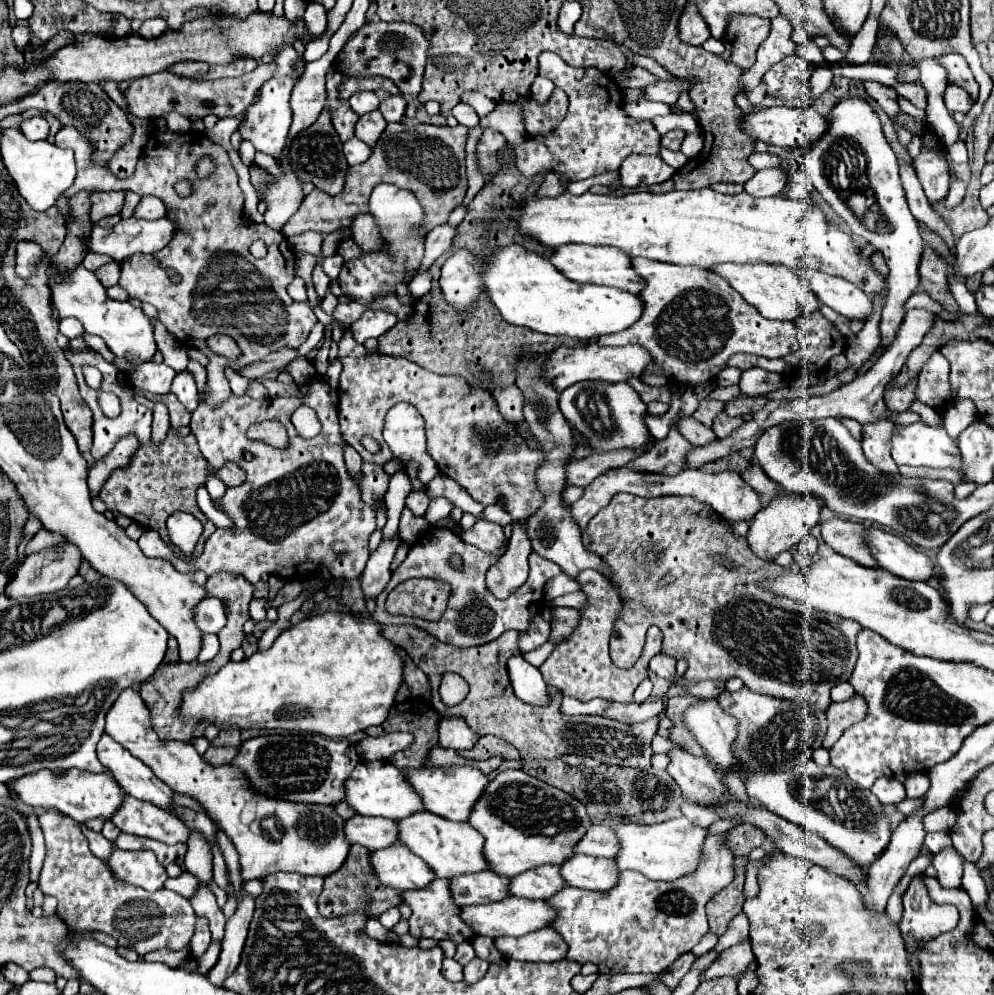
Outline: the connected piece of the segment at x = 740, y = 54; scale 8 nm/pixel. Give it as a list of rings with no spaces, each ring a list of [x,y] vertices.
[[[732,15],[728,17],[728,27],[722,37],[722,43],[726,45],[722,57],[746,71],[754,65],[756,51],[768,35],[770,19],[762,19],[756,15]]]

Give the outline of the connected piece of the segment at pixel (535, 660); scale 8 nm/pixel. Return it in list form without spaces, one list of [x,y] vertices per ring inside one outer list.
[[[546,641],[540,649],[534,649],[534,651],[530,651],[530,653],[524,653],[522,657],[530,663],[530,665],[534,665],[534,667],[540,667],[546,659],[548,659],[548,655],[552,653],[552,649],[554,649],[554,643],[550,643],[550,641]]]

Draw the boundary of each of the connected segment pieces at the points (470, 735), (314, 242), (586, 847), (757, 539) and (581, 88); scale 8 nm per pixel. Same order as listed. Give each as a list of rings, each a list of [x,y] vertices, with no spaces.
[[[444,717],[444,727],[438,727],[440,745],[444,749],[472,749],[474,743],[480,739],[472,729],[462,729],[462,719],[448,719]]]
[[[308,231],[308,233],[302,233],[302,235],[290,237],[290,239],[288,239],[288,245],[290,245],[294,251],[304,251],[304,253],[312,253],[312,255],[320,257],[322,235],[320,235],[320,233],[314,233],[314,231]]]
[[[592,825],[584,839],[574,847],[576,853],[586,853],[594,857],[616,857],[618,851],[616,833],[606,825]]]
[[[802,495],[776,497],[768,503],[768,507],[760,511],[760,515],[752,519],[746,535],[748,547],[758,559],[772,563],[776,555],[780,555],[782,551],[790,551],[794,545],[798,545],[808,535],[808,531],[818,523],[818,517],[820,517],[820,501],[814,497]]]
[[[554,53],[538,57],[540,75],[554,81],[568,95],[568,113],[558,127],[548,135],[528,136],[524,143],[514,147],[514,163],[522,175],[542,175],[538,195],[562,195],[566,191],[564,177],[572,181],[588,179],[608,171],[618,171],[620,163],[632,153],[658,155],[660,135],[650,121],[634,121],[622,109],[622,95],[618,85],[598,69],[574,69]]]

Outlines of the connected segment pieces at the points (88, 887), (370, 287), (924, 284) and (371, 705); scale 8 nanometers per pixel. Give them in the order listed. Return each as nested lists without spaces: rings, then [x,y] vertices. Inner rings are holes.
[[[50,809],[40,813],[38,821],[46,839],[46,859],[38,887],[44,895],[58,899],[56,915],[68,927],[102,931],[112,935],[118,945],[132,947],[140,955],[164,947],[184,949],[190,943],[196,925],[196,913],[188,899],[168,889],[150,893],[142,887],[118,883],[108,871],[106,863],[90,853],[88,841],[74,819]]]
[[[378,185],[372,191],[370,197],[370,213],[374,215],[382,237],[388,243],[388,251],[380,253],[366,253],[366,257],[352,261],[352,267],[342,267],[340,271],[340,281],[342,289],[356,295],[358,303],[370,303],[374,301],[374,295],[386,293],[396,289],[398,283],[404,283],[404,271],[406,269],[416,269],[424,255],[424,229],[422,229],[422,219],[424,211],[418,203],[418,199],[404,189],[398,189],[394,185]]]
[[[924,247],[922,261],[920,261],[920,285],[918,293],[928,293],[934,301],[944,305],[946,311],[960,315],[960,307],[952,293],[948,291],[946,281],[946,263],[942,257],[938,257],[930,247]]]
[[[328,611],[324,615],[314,615],[314,617],[304,619],[298,625],[292,625],[290,629],[282,631],[270,649],[256,651],[252,657],[246,657],[244,661],[238,661],[238,663],[230,661],[224,669],[206,677],[202,683],[198,683],[196,689],[184,691],[180,719],[182,721],[196,721],[196,723],[210,721],[218,729],[298,729],[298,731],[310,731],[316,735],[328,735],[328,737],[348,737],[348,735],[354,735],[358,731],[368,729],[370,725],[382,725],[384,719],[388,717],[388,711],[394,703],[394,695],[396,695],[398,687],[402,685],[402,657],[398,655],[400,651],[402,651],[400,647],[392,645],[390,641],[386,641],[380,635],[380,625],[372,617],[358,621],[350,613],[336,613],[336,611]]]

